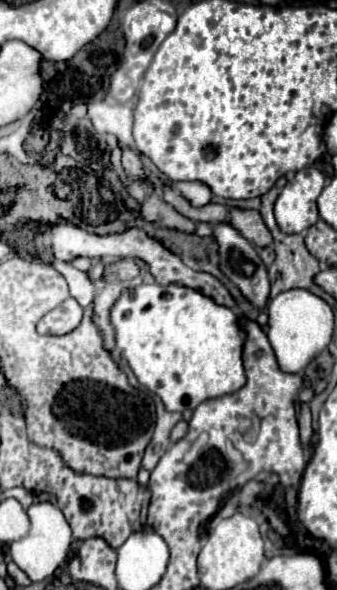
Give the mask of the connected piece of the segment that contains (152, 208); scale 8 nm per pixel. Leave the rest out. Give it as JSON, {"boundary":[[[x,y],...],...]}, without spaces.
{"boundary":[[[148,195],[148,199],[142,205],[142,217],[146,221],[158,223],[160,227],[176,229],[182,233],[196,233],[196,223],[178,215],[178,211],[174,211],[168,203],[158,199],[158,195]]]}

